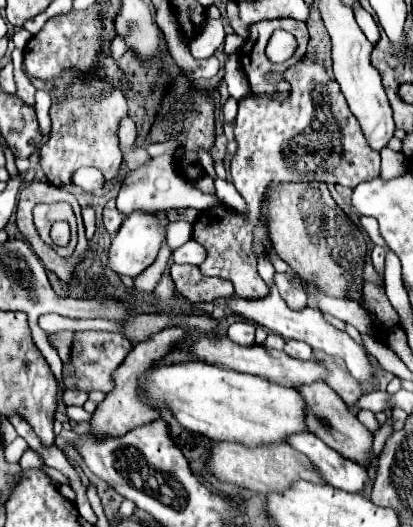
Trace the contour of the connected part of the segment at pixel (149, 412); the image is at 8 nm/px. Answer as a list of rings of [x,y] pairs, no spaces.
[[[168,327],[156,335],[152,335],[152,339],[146,339],[144,343],[136,343],[132,347],[132,351],[128,353],[128,357],[124,359],[124,363],[114,371],[114,389],[110,393],[106,393],[104,401],[98,403],[92,419],[90,419],[90,429],[88,429],[88,437],[94,437],[94,439],[102,439],[102,435],[110,435],[110,437],[122,437],[126,435],[128,431],[136,429],[136,427],[142,427],[144,423],[150,423],[154,419],[158,419],[158,411],[144,405],[138,395],[136,395],[136,387],[138,387],[138,379],[146,373],[146,369],[152,367],[154,361],[158,361],[160,357],[164,357],[178,341],[180,337],[184,335],[182,329],[178,327]]]

